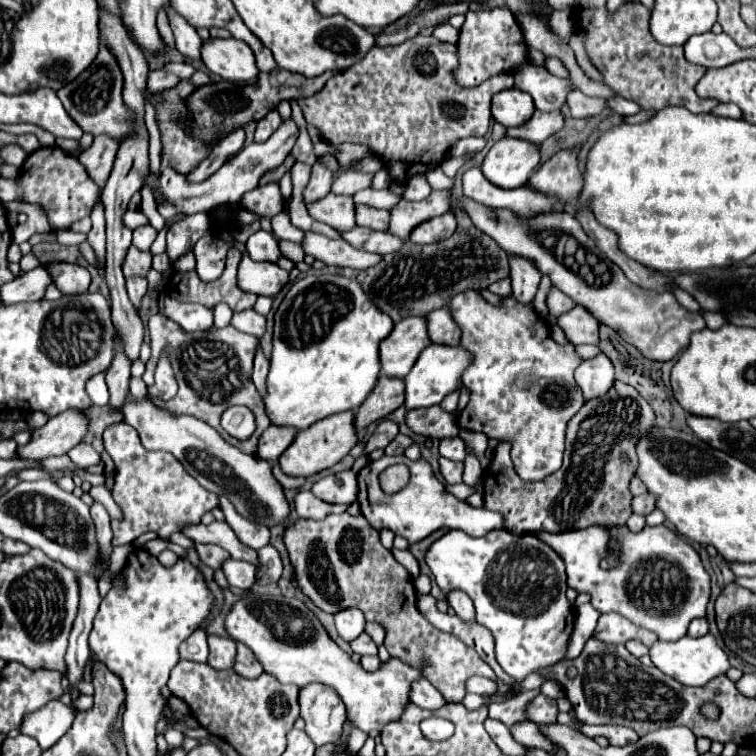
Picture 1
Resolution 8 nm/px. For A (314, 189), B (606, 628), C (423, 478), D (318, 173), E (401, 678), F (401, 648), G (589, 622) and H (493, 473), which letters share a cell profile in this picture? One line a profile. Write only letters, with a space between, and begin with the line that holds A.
A D
B
C
E
F
G
H

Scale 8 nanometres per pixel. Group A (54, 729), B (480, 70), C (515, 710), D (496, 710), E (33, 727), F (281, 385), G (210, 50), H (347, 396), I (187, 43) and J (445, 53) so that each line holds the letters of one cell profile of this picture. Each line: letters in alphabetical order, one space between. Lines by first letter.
A E
B
C D
F H
G
I
J

